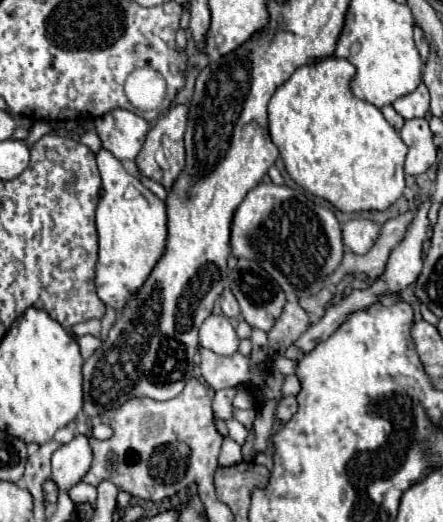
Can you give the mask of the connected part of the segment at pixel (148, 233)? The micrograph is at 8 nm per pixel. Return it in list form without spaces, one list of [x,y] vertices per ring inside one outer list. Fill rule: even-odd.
[[[101,150],[97,154],[97,166],[103,180],[103,192],[97,206],[99,260],[95,266],[95,288],[103,304],[121,312],[123,304],[127,304],[127,296],[139,292],[151,268],[155,268],[155,260],[163,256],[167,244],[167,210],[165,202],[147,190],[137,176],[129,174],[111,152]]]

